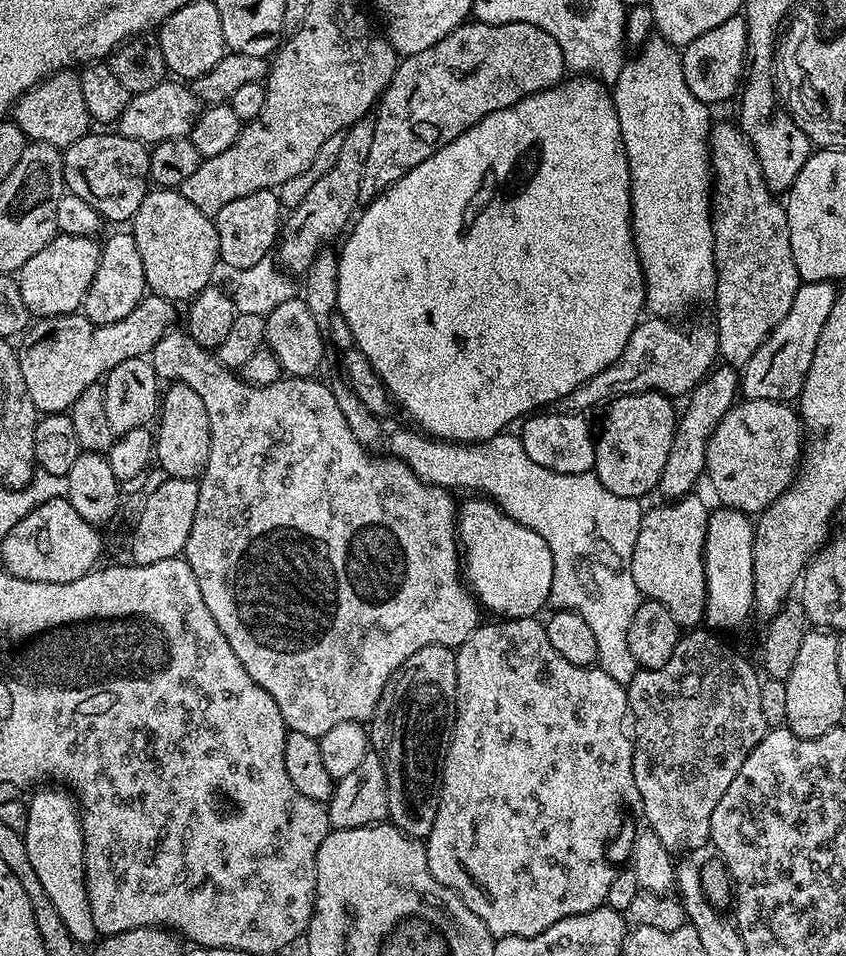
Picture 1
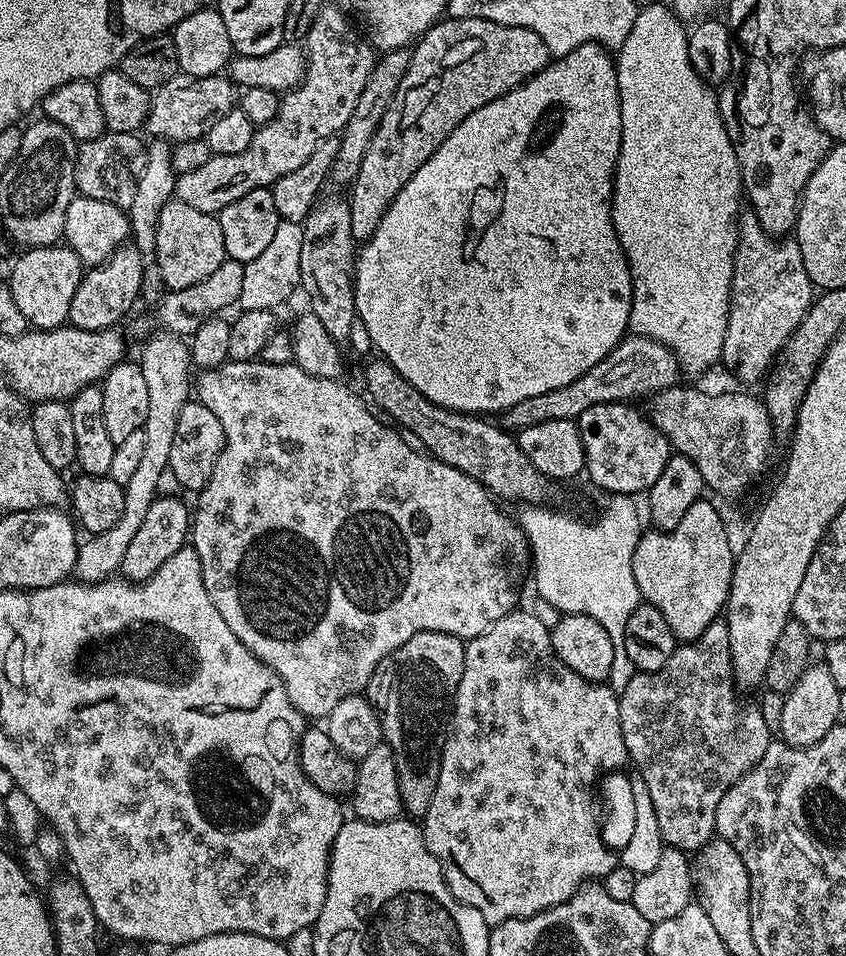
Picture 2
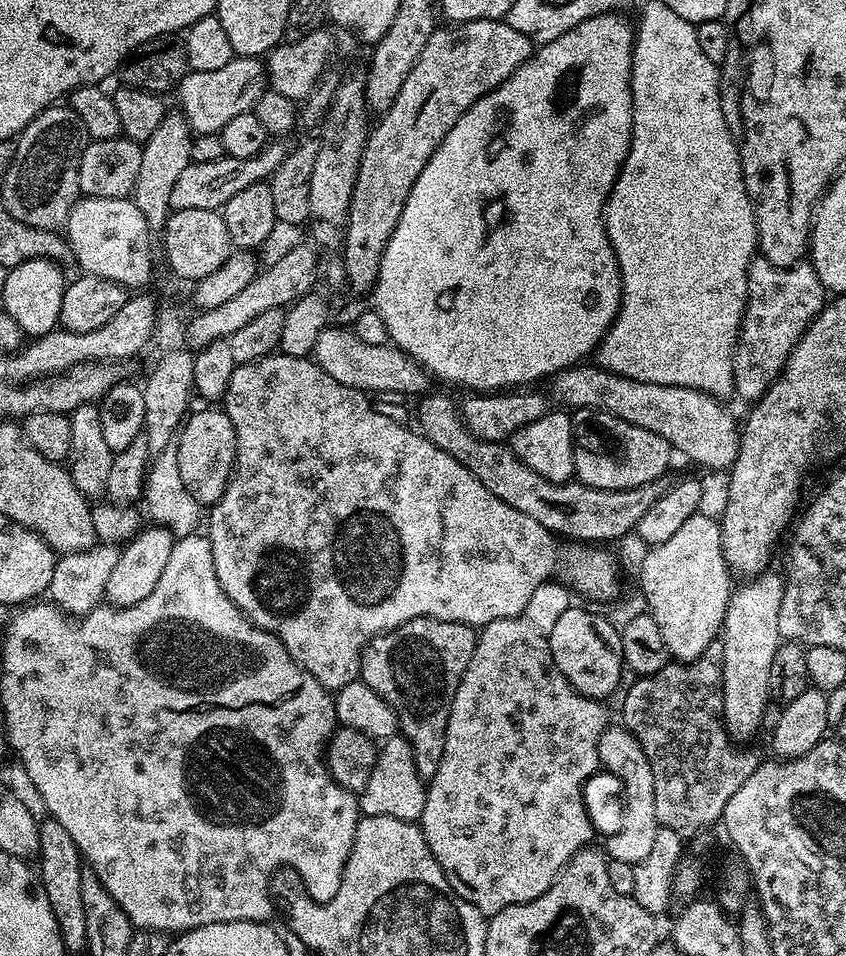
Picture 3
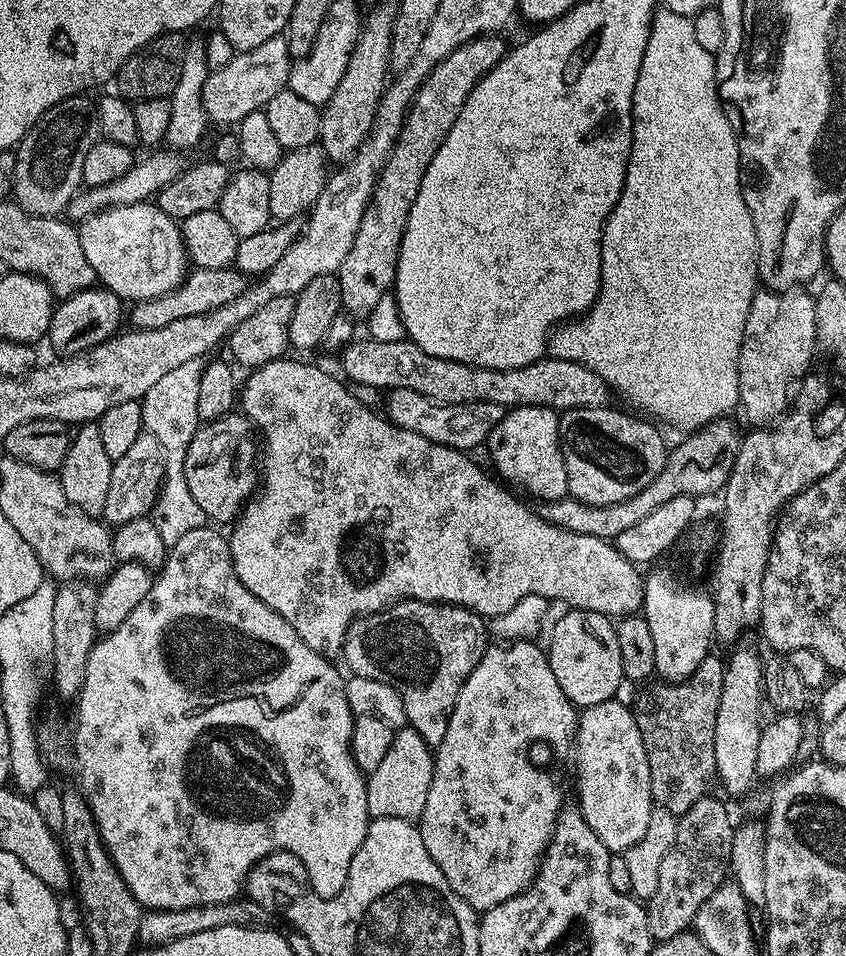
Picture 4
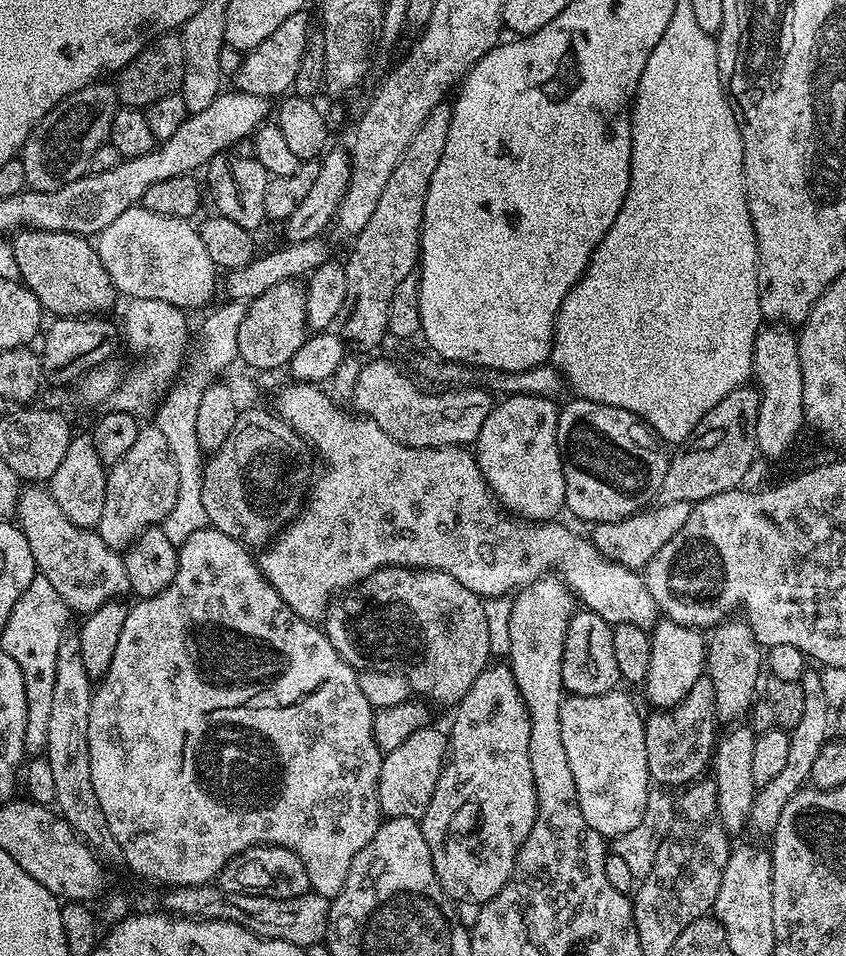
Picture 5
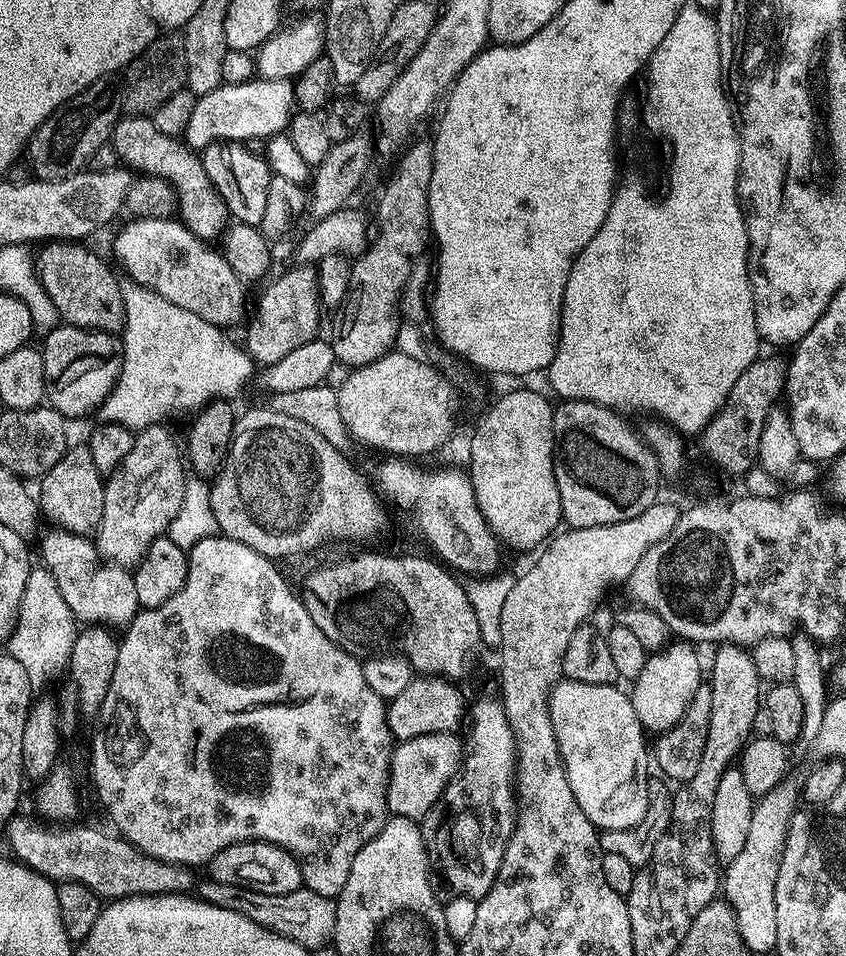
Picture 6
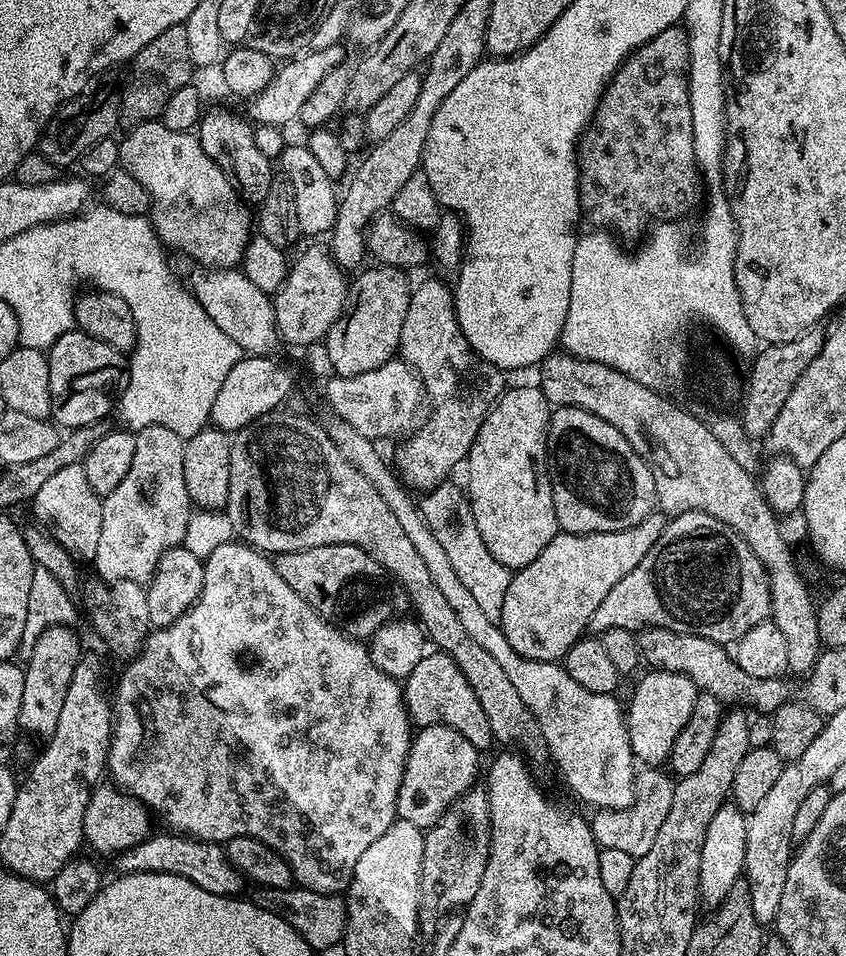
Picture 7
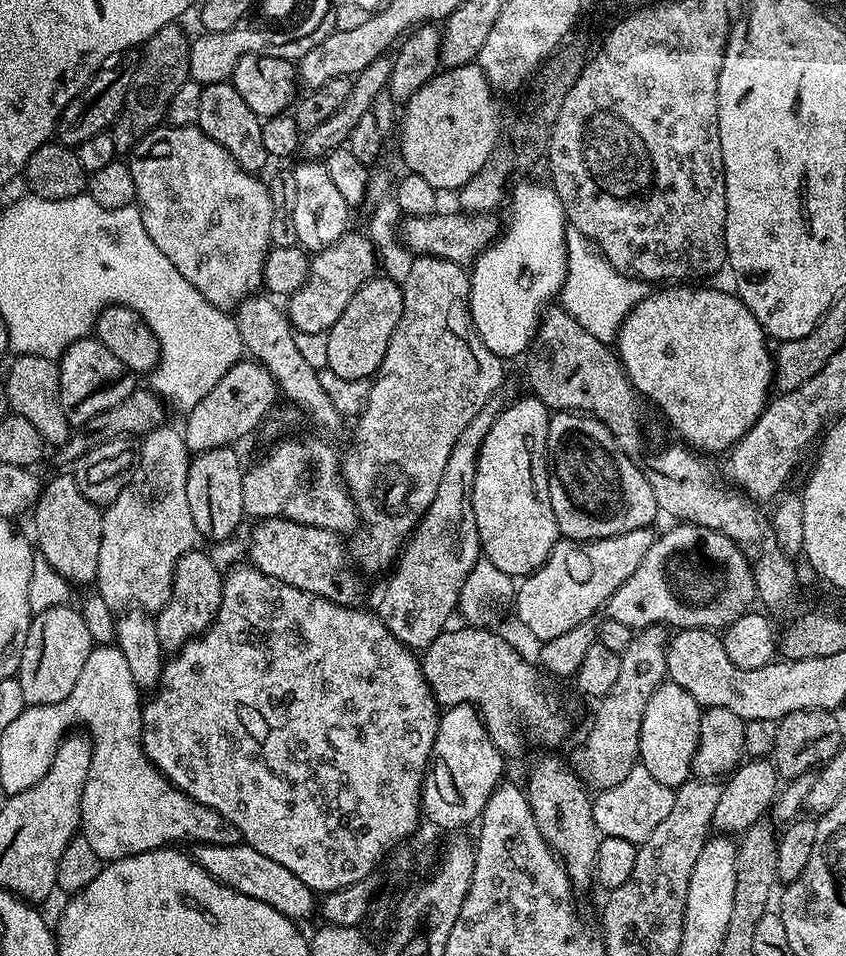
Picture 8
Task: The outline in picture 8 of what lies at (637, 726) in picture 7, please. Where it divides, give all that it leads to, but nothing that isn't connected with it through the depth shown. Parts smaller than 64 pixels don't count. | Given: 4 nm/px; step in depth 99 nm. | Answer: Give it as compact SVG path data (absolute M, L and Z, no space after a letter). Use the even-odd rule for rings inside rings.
M665 682L650 694L650 702L646 702L646 712L642 714L639 763L644 764L662 786L675 790L692 776L701 711L700 704L677 684Z

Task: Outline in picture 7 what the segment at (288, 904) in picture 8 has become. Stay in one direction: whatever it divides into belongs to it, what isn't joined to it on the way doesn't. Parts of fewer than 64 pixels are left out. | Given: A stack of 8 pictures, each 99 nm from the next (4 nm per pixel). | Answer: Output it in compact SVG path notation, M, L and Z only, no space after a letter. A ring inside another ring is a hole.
M153 834L138 846L119 853L115 857L121 873L126 872L165 872L178 874L182 878L190 878L194 886L202 886L202 890L210 890L210 894L219 896L236 896L239 888L246 884L244 875L228 861L228 853L219 843L211 840L197 840L187 834Z

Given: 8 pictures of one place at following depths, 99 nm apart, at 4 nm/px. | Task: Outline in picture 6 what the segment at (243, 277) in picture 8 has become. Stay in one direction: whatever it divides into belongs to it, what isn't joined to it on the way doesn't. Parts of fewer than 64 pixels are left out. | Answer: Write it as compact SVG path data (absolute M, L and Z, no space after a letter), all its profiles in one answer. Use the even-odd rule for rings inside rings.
M125 115L114 126L110 142L116 151L117 161L137 173L162 178L172 187L176 192L178 219L196 237L212 242L215 236L220 238L225 235L230 224L226 202L222 202L218 190L214 190L210 174L206 174L204 169L203 159L183 139L162 134L162 130L158 130L148 116Z

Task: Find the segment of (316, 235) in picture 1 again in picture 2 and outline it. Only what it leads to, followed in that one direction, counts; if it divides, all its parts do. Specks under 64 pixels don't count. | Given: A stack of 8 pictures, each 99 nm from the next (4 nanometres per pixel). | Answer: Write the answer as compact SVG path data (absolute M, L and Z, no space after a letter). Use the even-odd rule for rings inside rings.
M411 51L386 52L377 59L370 78L366 78L366 90L358 94L358 102L354 106L354 114L350 114L350 122L338 133L340 145L338 154L334 154L331 183L351 185L358 170L362 167L362 158L366 158L366 150L370 146L370 138L374 138L374 130L378 130L378 122L382 122L382 114L390 106L398 86L402 86L402 78L406 78L406 70L410 66Z

